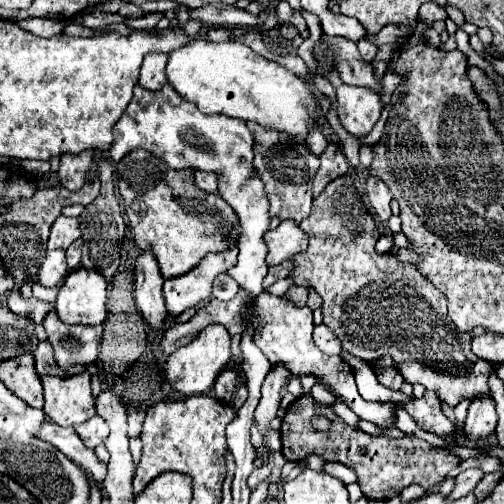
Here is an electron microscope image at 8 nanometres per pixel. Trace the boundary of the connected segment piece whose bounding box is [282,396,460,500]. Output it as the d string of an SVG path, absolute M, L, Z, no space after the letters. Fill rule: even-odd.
M300 396L286 408L286 416L282 418L282 454L290 462L300 462L310 454L318 454L326 462L340 462L352 468L364 496L370 500L390 500L410 484L420 484L426 492L432 492L448 472L460 464L460 460L448 456L448 452L432 452L432 446L426 440L364 434L362 430L344 424L330 406L322 406L310 396ZM314 416L330 418L330 428L316 430L312 426Z

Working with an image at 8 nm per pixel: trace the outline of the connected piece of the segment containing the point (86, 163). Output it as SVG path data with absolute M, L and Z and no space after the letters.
M82 152L80 156L62 156L58 170L60 184L70 192L78 192L84 184L86 172L92 166L92 160L94 160L94 152Z

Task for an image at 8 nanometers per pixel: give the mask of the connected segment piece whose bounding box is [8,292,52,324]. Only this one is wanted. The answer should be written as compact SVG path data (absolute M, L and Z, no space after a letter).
M12 292L8 296L8 308L24 318L30 318L34 324L42 324L46 314L52 310L52 304L42 302L38 298L22 298L18 292Z

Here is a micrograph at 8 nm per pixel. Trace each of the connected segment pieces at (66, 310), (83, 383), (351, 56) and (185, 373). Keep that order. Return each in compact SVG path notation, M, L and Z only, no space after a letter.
M88 268L74 270L56 298L56 312L66 324L96 326L106 318L106 278Z
M84 370L72 378L42 376L44 412L60 426L76 426L96 414L90 392L90 372Z
M322 36L326 46L336 52L336 64L338 64L338 74L344 84L350 86L364 86L376 92L378 96L382 94L382 84L374 74L374 66L364 62L356 42L344 40L340 36Z
M216 324L216 326L204 328L194 342L186 344L184 348L176 350L176 354L168 356L164 366L164 376L168 384L180 394L186 394L186 396L204 394L212 388L216 376L224 370L228 360L230 360L230 336L224 330L224 326Z

